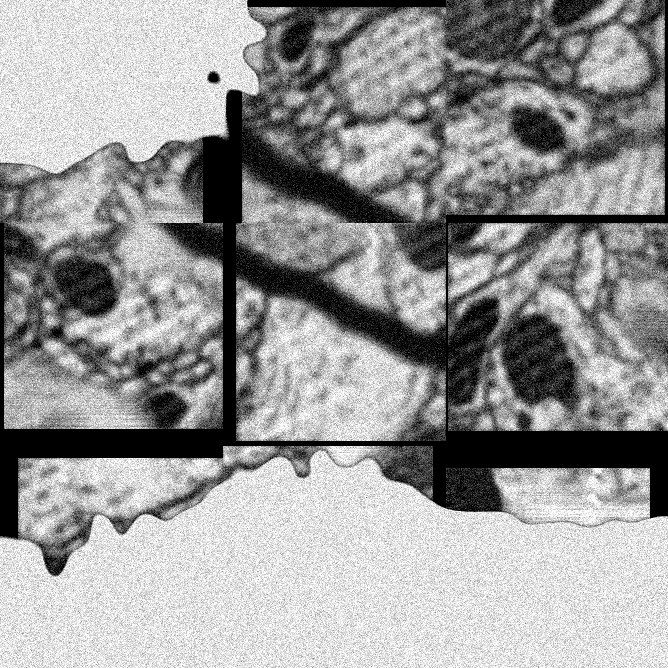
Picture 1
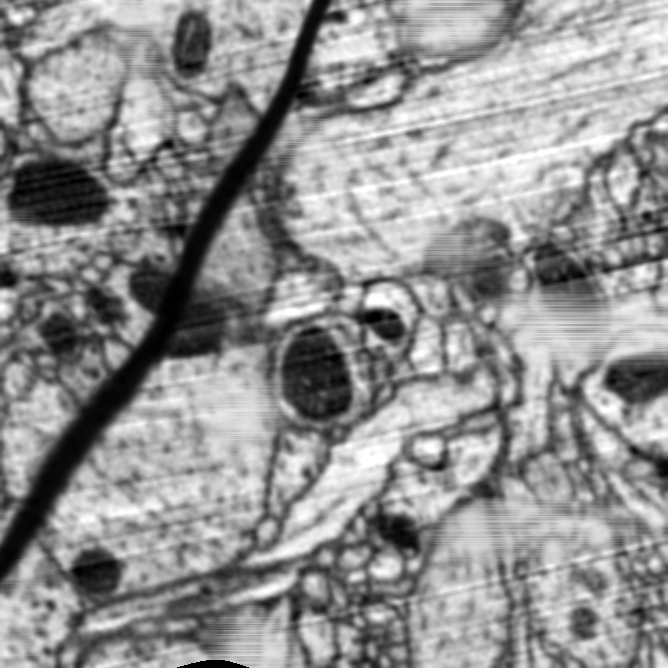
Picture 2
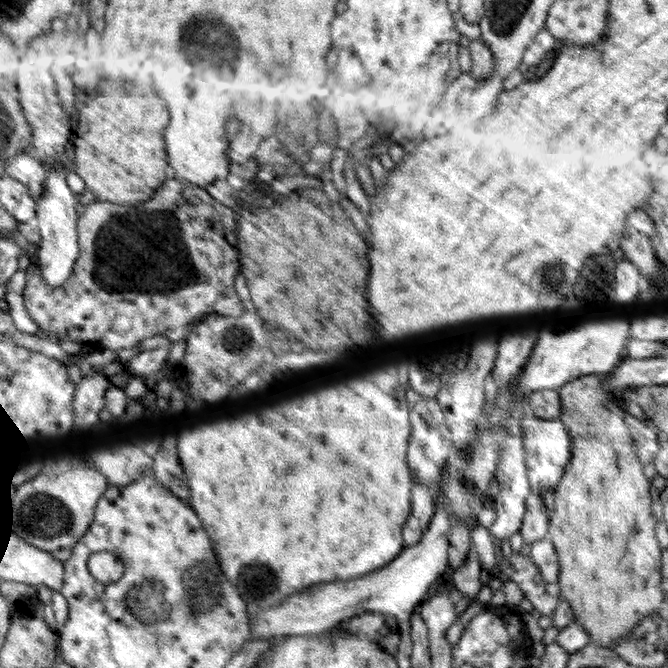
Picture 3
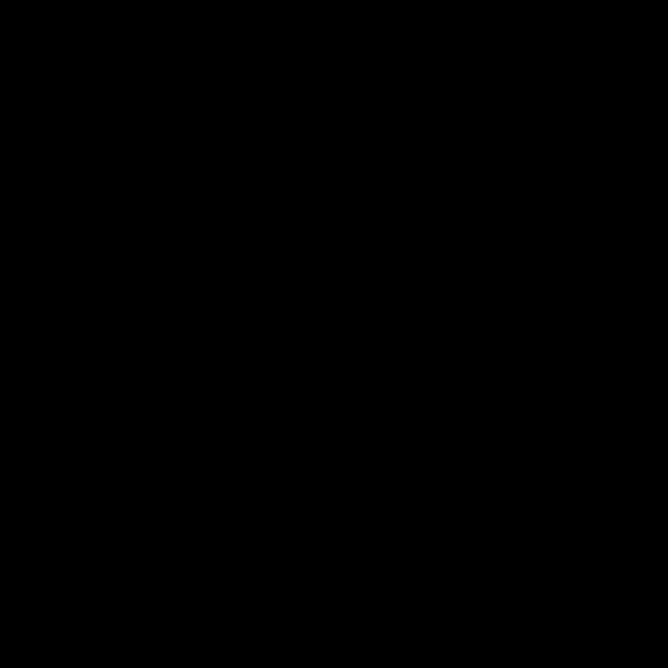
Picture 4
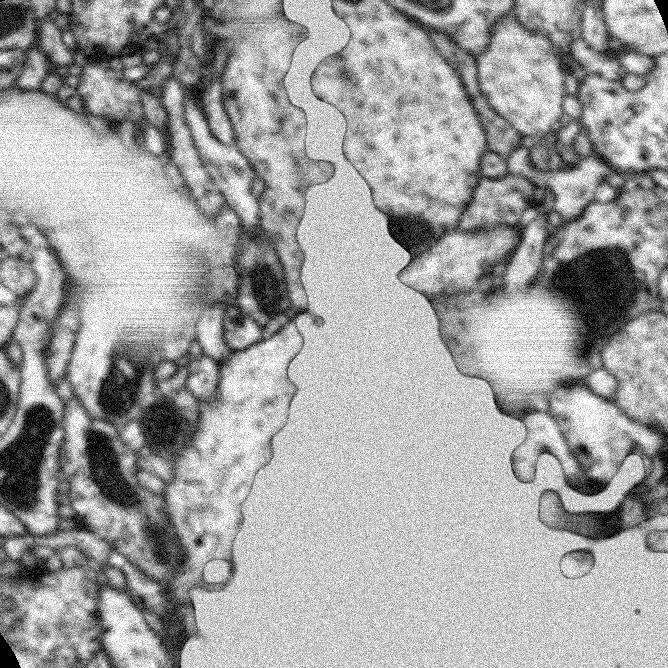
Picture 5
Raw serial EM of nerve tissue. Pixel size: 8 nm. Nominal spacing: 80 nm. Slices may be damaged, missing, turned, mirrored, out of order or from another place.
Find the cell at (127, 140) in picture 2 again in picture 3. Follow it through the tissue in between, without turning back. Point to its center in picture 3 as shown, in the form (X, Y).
(197, 141)

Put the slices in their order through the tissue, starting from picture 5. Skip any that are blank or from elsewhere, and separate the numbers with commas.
5, 1, 3, 2

